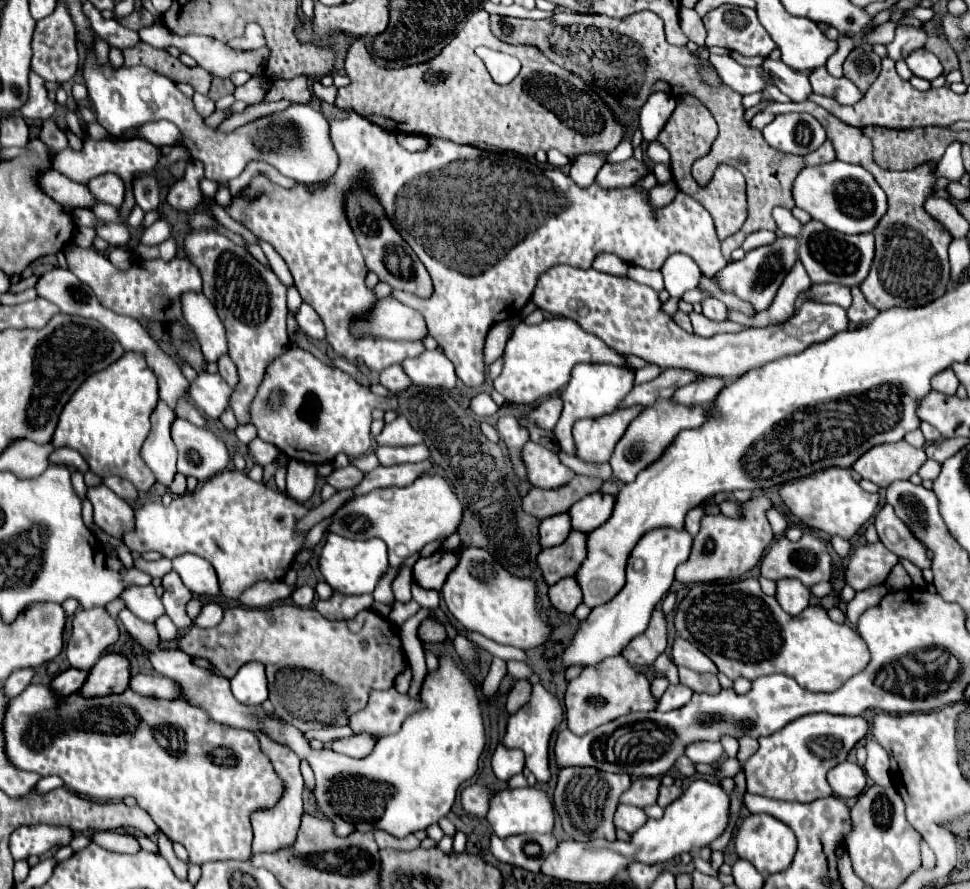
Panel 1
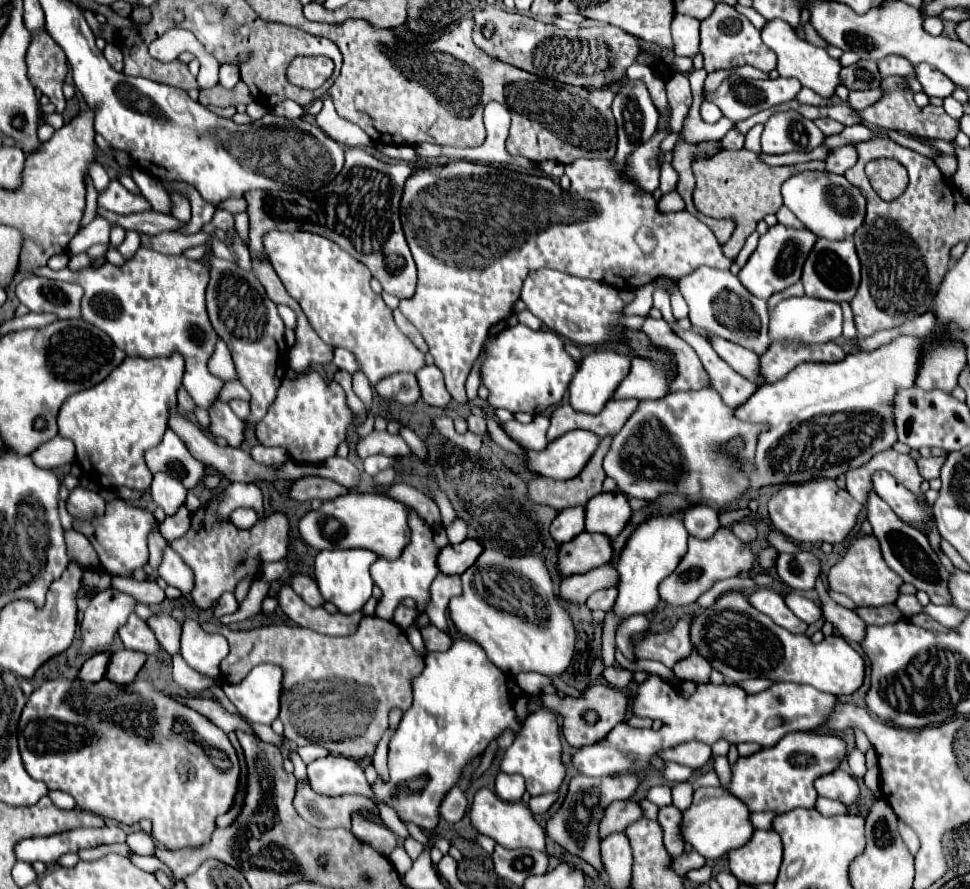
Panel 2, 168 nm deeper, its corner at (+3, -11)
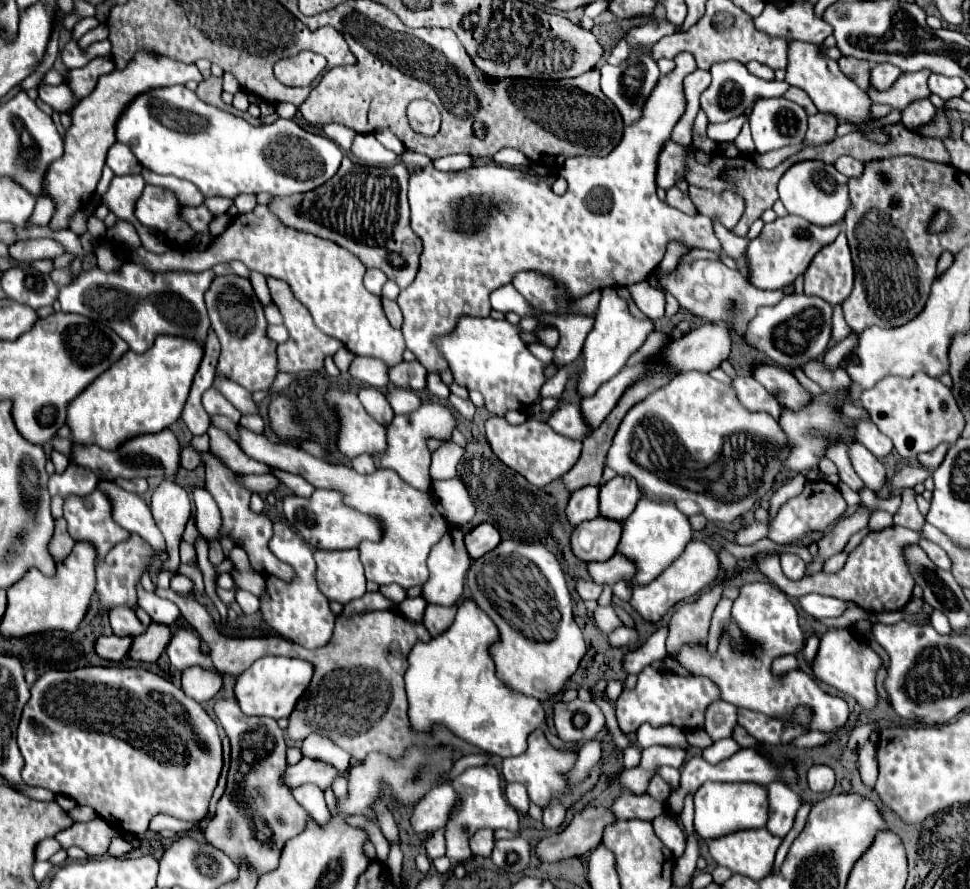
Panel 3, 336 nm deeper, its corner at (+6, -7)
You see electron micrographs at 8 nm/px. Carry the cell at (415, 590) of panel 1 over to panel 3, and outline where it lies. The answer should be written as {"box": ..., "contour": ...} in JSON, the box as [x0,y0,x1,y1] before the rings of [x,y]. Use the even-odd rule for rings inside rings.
{"box":[239,427,449,589],"contour":[[[239,427],[239,447],[253,459],[271,465],[275,469],[299,475],[307,479],[317,489],[333,489],[339,491],[349,507],[359,509],[365,515],[371,515],[381,525],[381,539],[379,541],[363,541],[359,543],[361,563],[365,568],[365,577],[369,581],[375,581],[379,585],[397,583],[405,589],[427,583],[429,571],[427,571],[427,555],[429,549],[447,533],[449,523],[435,507],[429,493],[413,489],[411,485],[403,483],[399,475],[391,469],[375,469],[368,475],[359,475],[353,469],[345,465],[331,465],[325,459],[313,457],[311,453],[303,451],[301,447],[283,445],[283,443],[271,443],[263,435],[255,435],[249,429]]]}

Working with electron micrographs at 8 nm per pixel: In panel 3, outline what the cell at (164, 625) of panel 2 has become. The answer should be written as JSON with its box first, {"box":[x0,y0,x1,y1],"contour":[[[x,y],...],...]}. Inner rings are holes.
{"box":[167,629,219,673],"contour":[[[179,629],[177,633],[173,633],[171,643],[167,645],[167,655],[171,659],[171,665],[179,671],[185,671],[189,667],[203,667],[207,671],[219,673],[211,663],[211,657],[201,651],[201,639],[195,637],[193,631]]]}

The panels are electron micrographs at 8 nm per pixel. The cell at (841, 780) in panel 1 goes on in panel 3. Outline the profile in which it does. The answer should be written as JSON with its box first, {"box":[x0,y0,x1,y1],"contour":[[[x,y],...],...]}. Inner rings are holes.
{"box":[807,765,835,793],"contour":[[[813,765],[807,771],[807,783],[809,783],[811,791],[815,791],[815,793],[827,793],[835,785],[835,773],[827,765]]]}

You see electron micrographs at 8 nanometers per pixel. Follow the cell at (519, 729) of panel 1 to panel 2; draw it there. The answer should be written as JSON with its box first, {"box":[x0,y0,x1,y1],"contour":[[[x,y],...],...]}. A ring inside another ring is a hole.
{"box":[500,709,564,797],"contour":[[[540,709],[532,713],[526,723],[522,723],[522,729],[518,731],[514,743],[506,749],[500,769],[504,773],[520,773],[526,779],[526,789],[532,797],[544,795],[544,793],[556,793],[562,779],[564,779],[564,765],[560,761],[562,745],[560,745],[560,727],[558,719],[552,711]]]}

